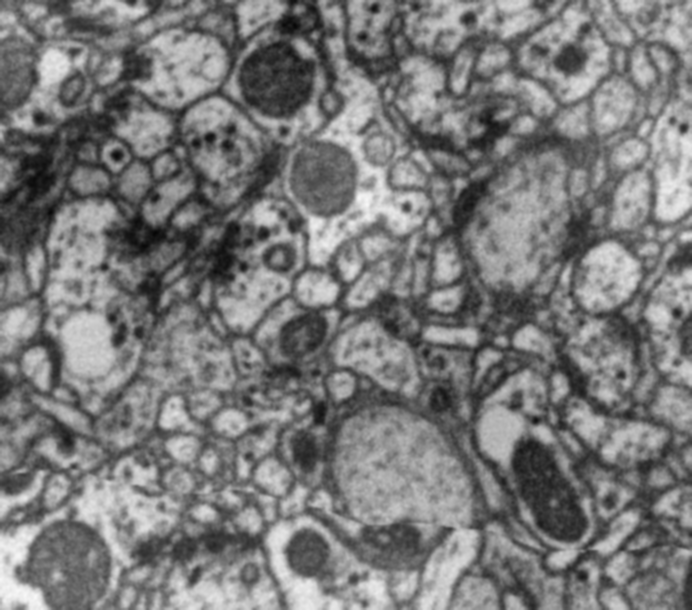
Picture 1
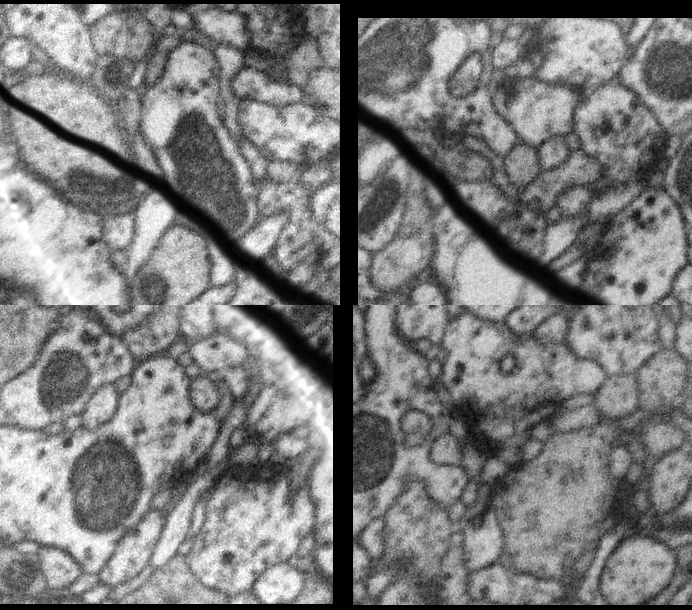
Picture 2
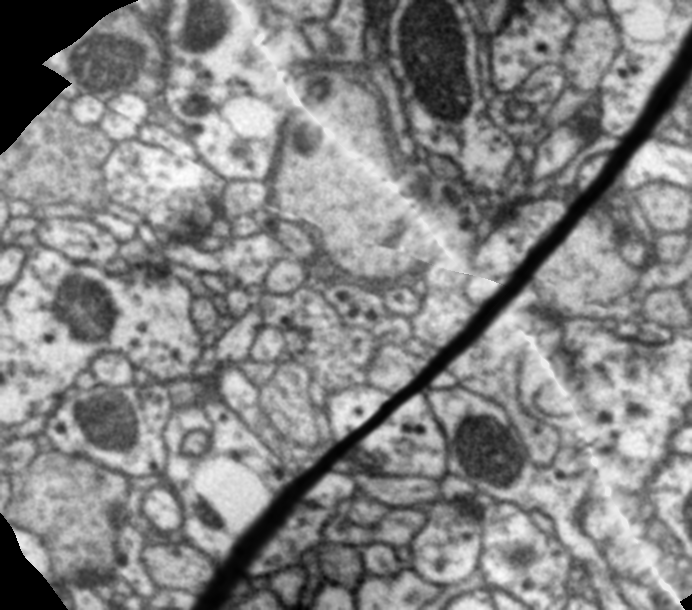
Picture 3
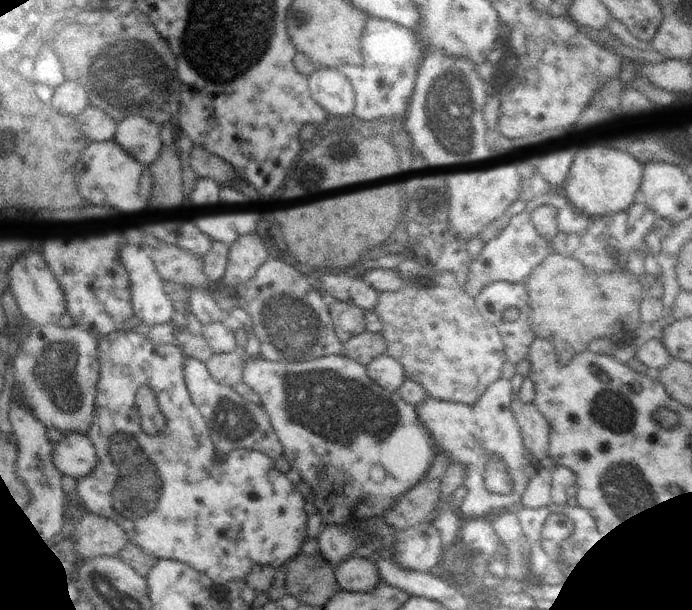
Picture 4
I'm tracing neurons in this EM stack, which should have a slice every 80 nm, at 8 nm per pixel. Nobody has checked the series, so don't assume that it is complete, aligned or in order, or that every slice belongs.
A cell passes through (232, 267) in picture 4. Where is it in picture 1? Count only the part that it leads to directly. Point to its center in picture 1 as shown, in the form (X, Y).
(271, 476)

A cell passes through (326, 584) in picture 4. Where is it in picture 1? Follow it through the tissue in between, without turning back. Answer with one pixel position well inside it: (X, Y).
(135, 182)

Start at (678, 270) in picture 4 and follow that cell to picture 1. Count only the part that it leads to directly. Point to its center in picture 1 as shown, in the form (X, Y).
(631, 203)

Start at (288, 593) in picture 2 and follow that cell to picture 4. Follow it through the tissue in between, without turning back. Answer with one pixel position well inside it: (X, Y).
(141, 140)

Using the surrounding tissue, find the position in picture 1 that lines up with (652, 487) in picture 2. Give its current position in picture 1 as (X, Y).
(611, 201)

